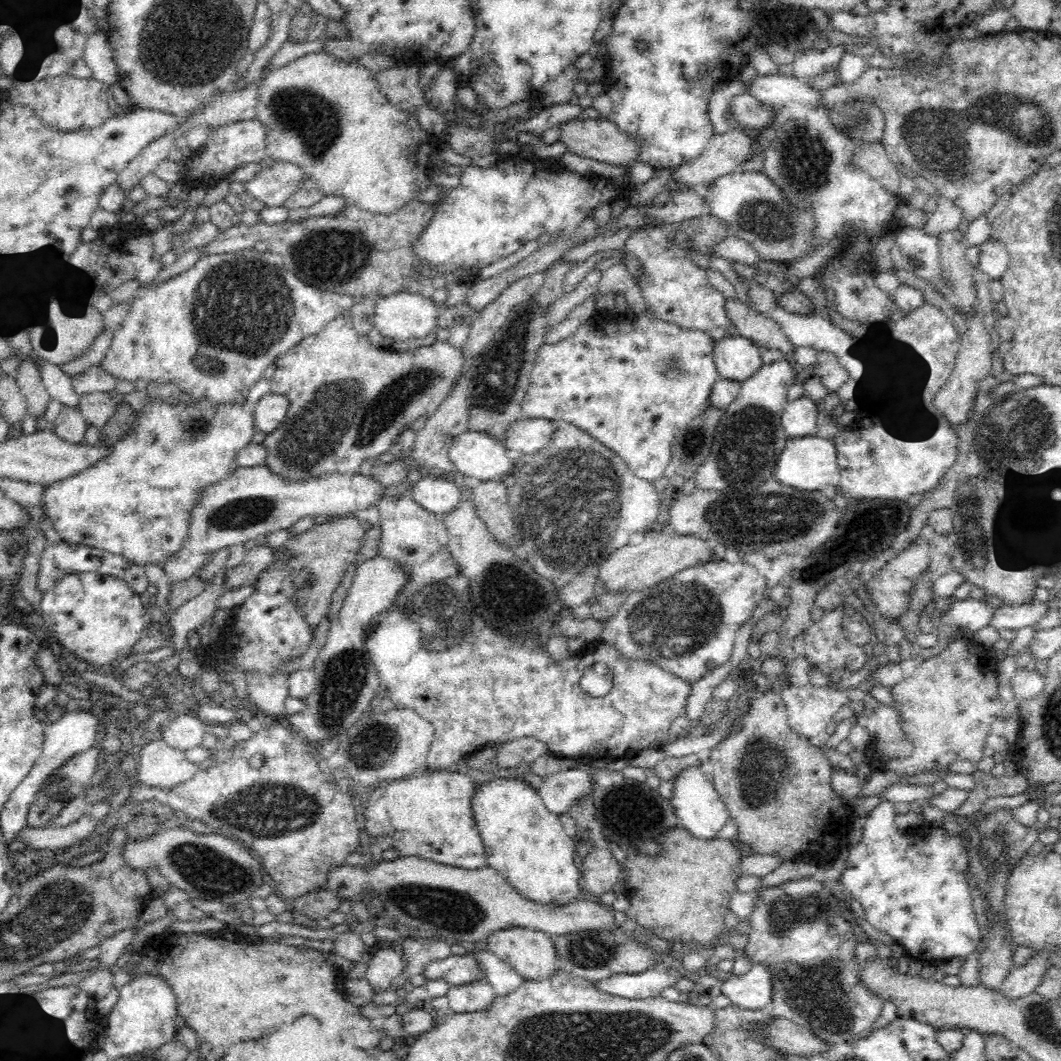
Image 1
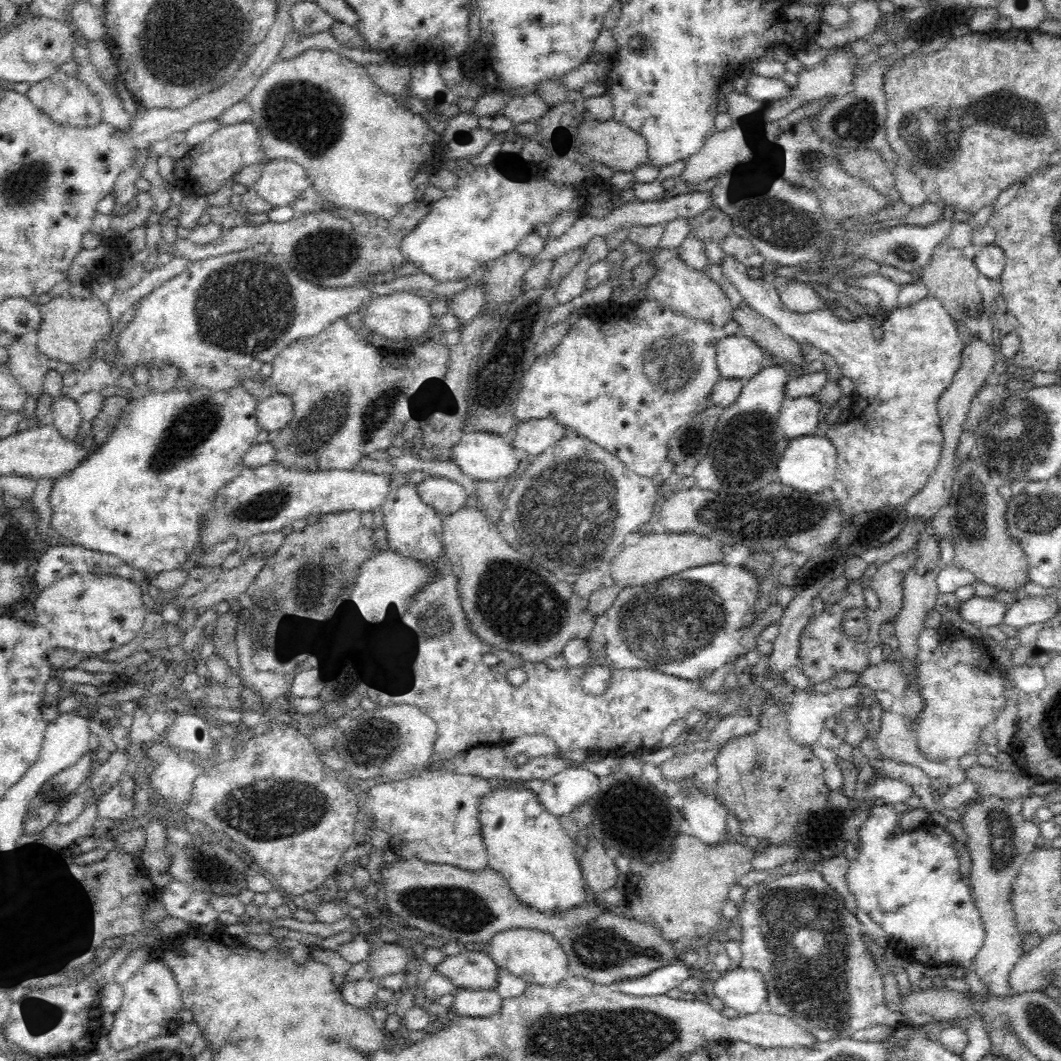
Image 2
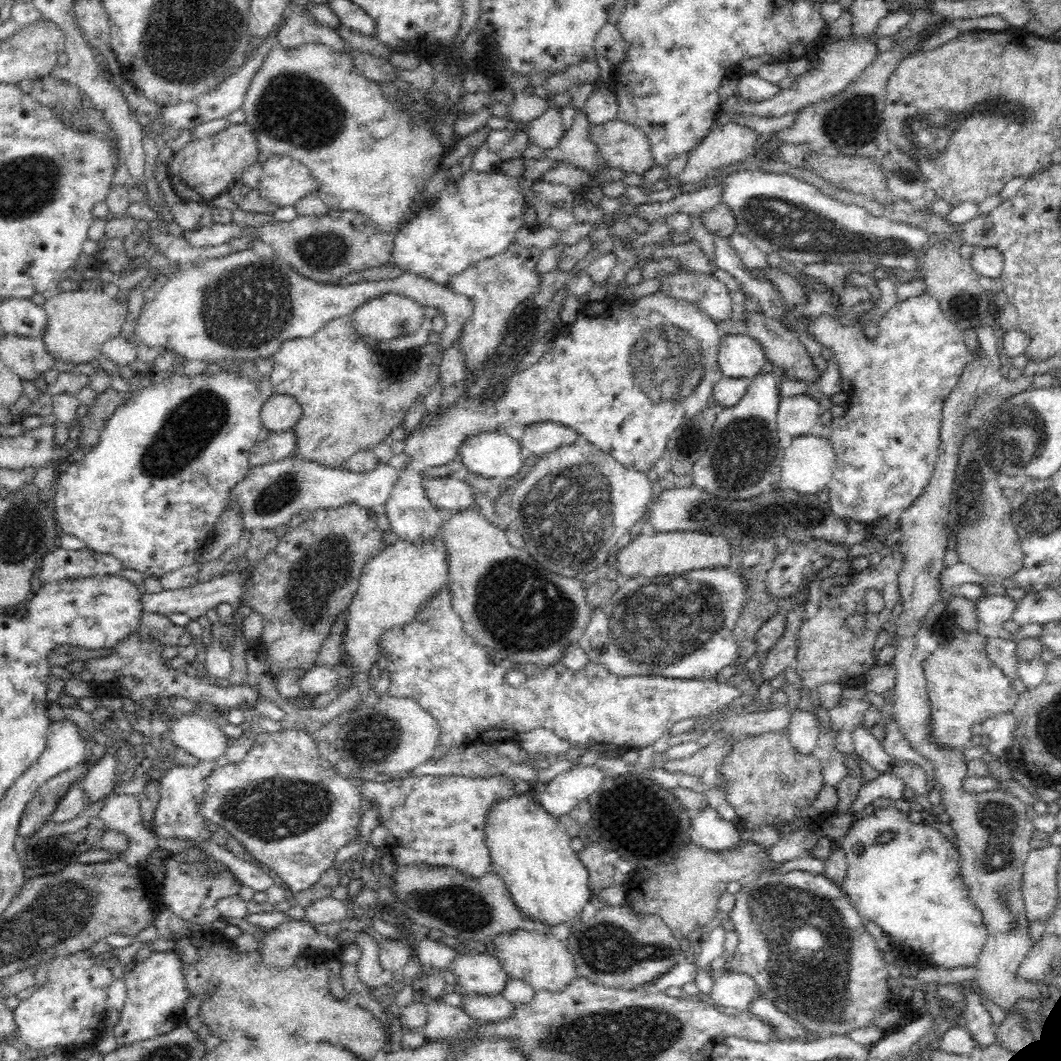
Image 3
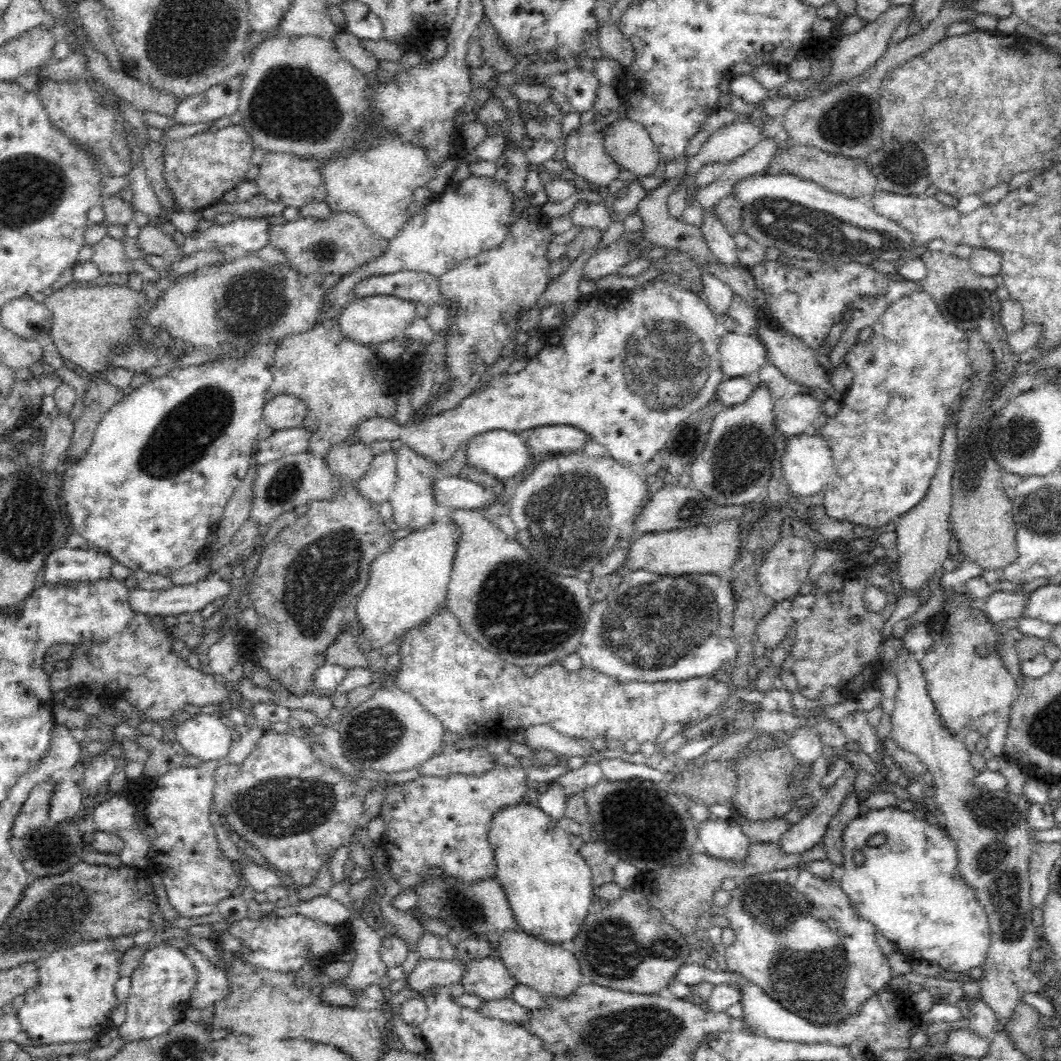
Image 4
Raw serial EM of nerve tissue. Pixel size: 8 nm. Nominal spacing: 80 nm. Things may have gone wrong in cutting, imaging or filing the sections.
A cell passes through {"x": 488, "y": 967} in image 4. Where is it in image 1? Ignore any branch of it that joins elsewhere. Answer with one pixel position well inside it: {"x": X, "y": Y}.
{"x": 456, "y": 970}

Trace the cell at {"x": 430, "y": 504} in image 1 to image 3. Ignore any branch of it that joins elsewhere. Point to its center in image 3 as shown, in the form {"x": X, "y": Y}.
{"x": 452, "y": 493}

